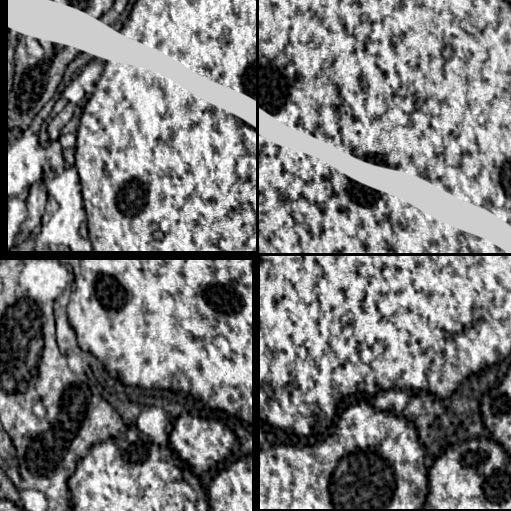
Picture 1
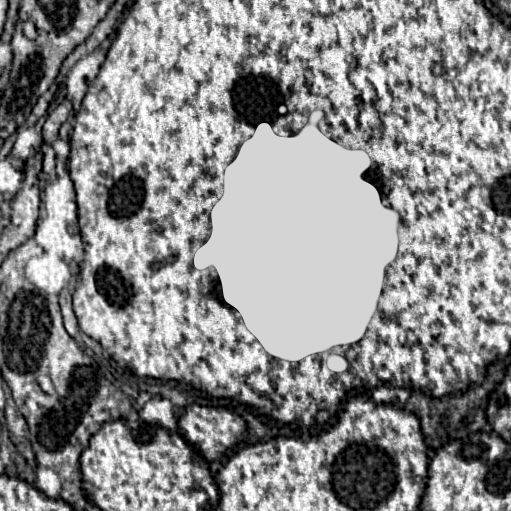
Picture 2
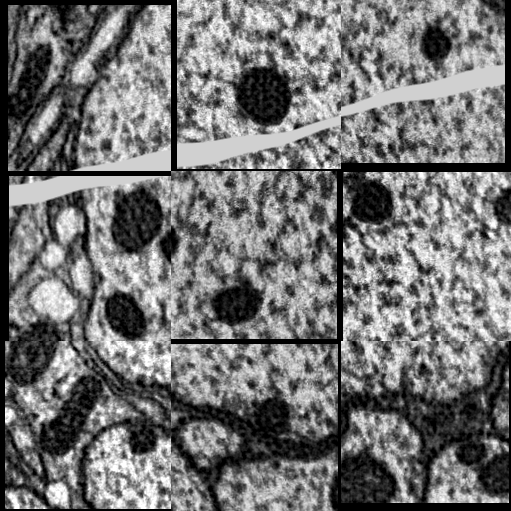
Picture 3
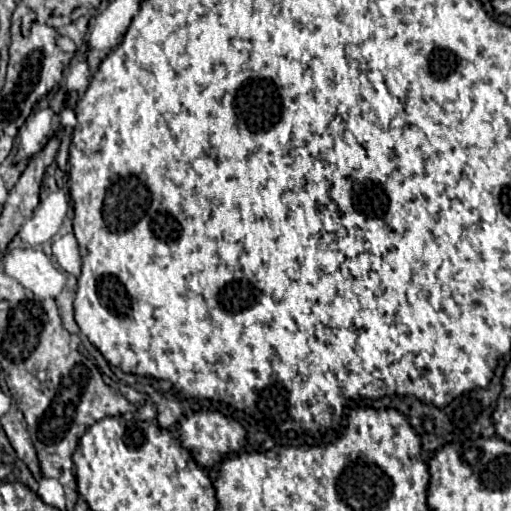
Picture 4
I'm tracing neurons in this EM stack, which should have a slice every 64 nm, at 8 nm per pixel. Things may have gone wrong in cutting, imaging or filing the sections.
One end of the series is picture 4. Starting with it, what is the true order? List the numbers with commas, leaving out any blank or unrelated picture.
4, 3, 2, 1

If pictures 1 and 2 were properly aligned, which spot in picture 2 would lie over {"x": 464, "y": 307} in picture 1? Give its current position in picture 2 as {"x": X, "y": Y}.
{"x": 462, "y": 305}

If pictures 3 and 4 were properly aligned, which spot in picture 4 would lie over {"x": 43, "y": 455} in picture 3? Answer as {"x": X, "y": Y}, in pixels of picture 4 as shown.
{"x": 37, "y": 448}

